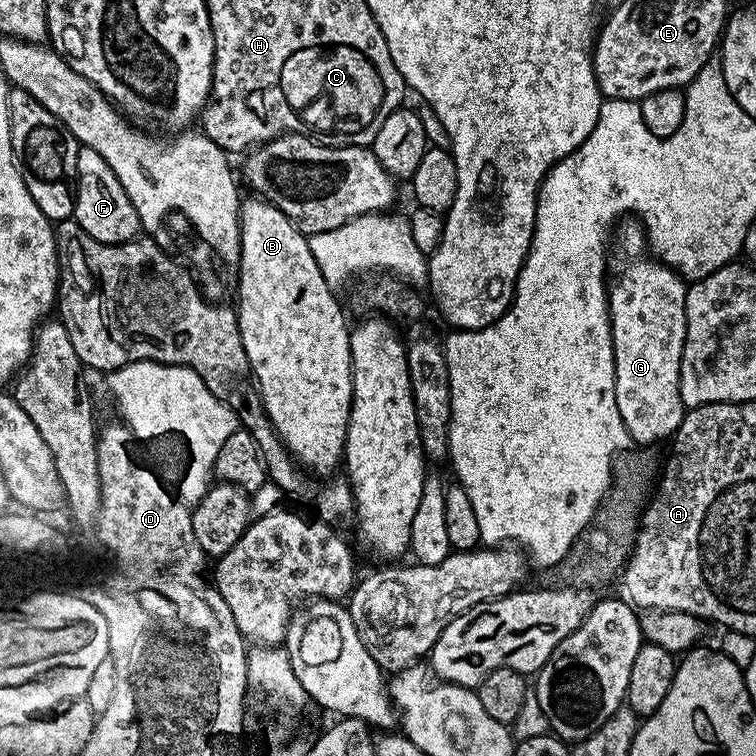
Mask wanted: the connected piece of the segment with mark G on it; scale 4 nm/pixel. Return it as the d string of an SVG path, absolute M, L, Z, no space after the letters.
M656 258L636 260L617 278L617 288L608 293L608 319L612 322L612 345L616 367L616 401L618 414L626 426L631 443L656 446L659 440L675 437L686 411L680 393L680 367L686 342L686 280L677 269Z

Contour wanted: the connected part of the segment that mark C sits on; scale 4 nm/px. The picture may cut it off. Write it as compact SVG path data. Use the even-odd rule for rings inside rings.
M326 42L310 46L314 50L292 52L292 58L284 68L282 92L288 94L288 104L296 104L298 110L334 106L334 132L326 134L330 134L332 144L337 148L344 148L354 144L356 124L362 124L364 130L374 126L390 86L386 86L378 64L370 56L370 50L336 48L334 44L326 46Z

